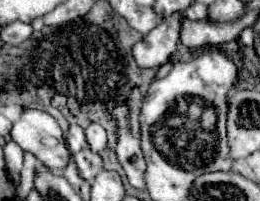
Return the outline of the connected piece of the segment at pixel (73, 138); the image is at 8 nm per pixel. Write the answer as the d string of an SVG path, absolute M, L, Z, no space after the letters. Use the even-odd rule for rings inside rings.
M71 125L69 133L67 133L67 145L69 145L69 149L71 149L73 155L87 145L87 141L85 141L85 131L83 131L79 125Z

